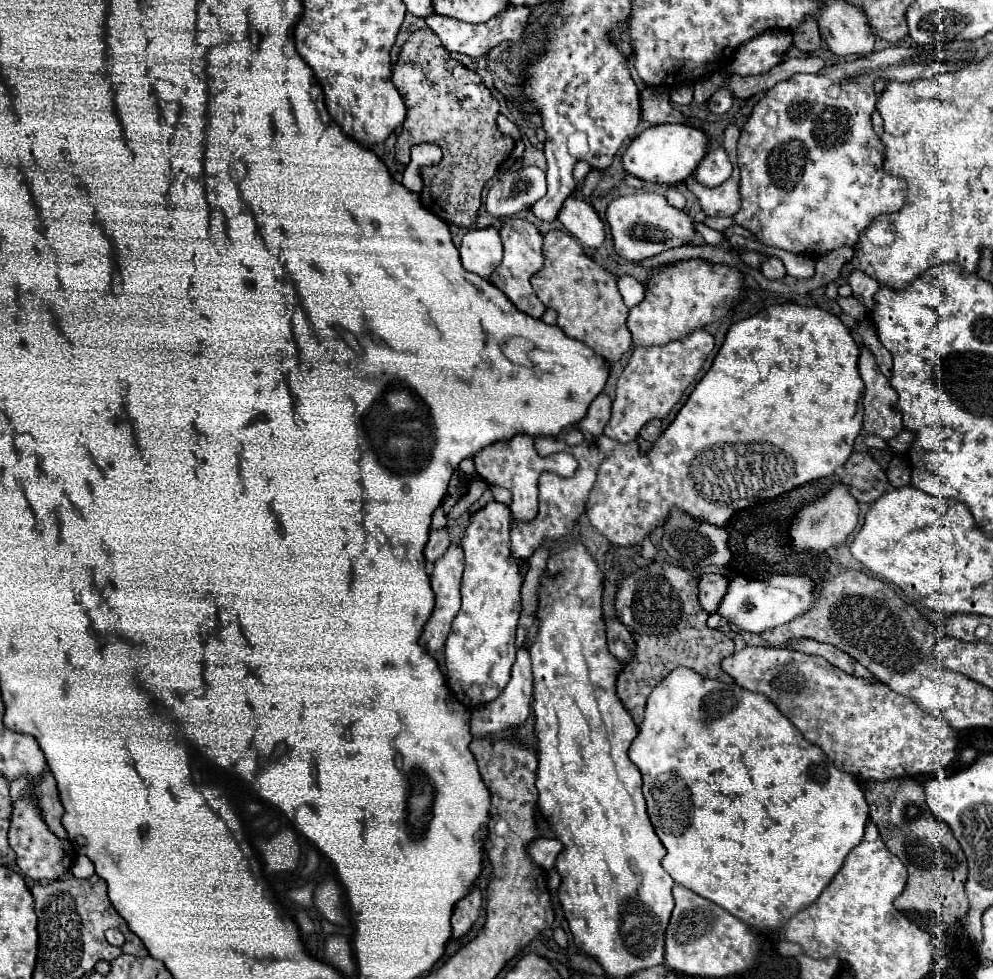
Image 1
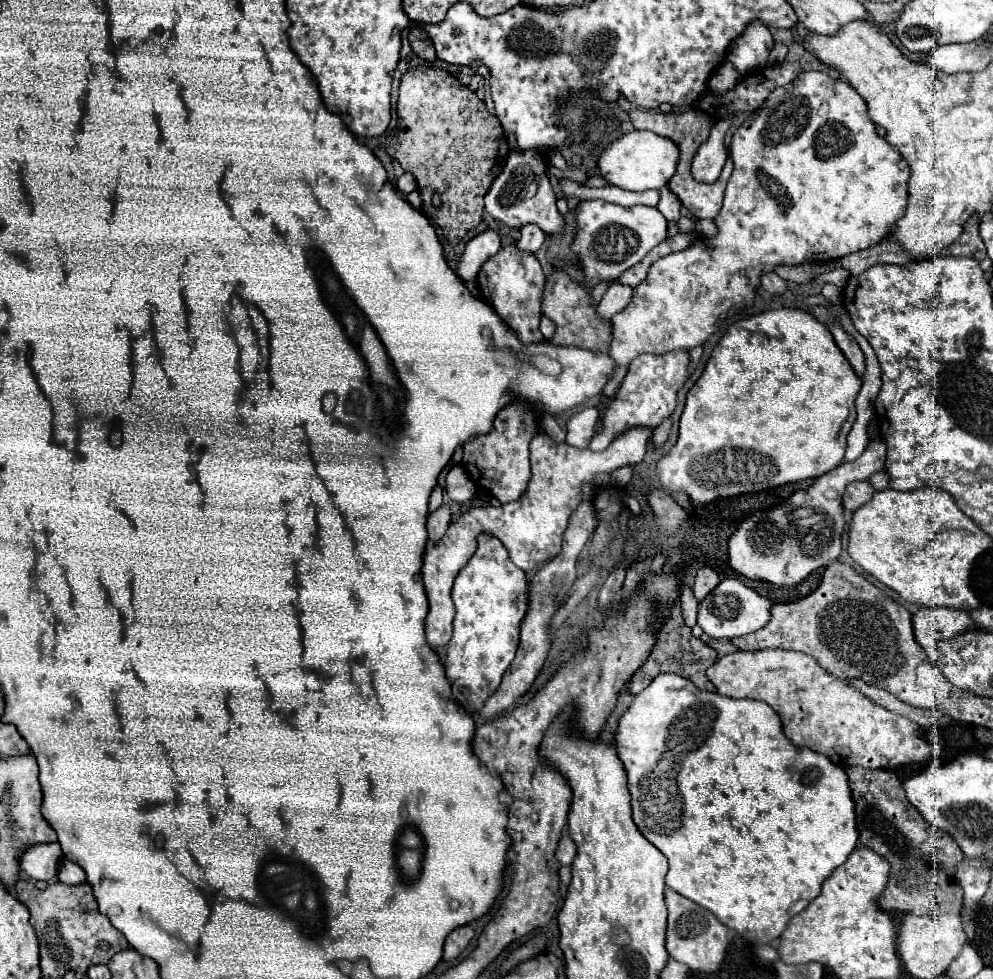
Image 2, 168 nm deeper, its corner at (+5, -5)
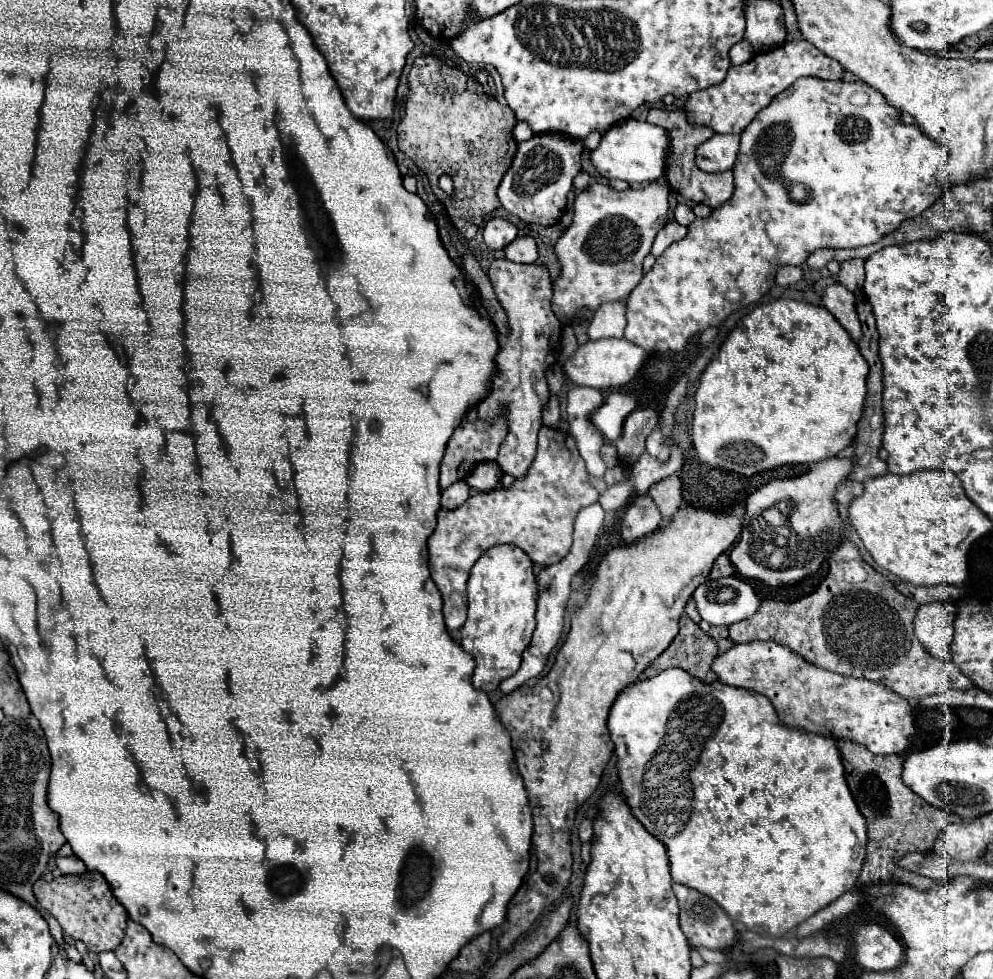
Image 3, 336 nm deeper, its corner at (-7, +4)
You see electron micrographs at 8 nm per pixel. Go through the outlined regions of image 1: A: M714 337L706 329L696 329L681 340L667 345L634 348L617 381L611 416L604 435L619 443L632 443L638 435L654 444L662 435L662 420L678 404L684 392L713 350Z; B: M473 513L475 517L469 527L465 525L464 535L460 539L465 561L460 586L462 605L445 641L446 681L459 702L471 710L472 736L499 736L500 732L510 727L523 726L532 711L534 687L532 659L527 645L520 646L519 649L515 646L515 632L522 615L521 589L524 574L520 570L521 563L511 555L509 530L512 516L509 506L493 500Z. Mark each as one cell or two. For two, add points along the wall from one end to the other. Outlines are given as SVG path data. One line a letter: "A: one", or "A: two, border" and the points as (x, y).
A: two, border (661, 420), (651, 418), (641, 428), (640, 434)
B: two, border (516, 649), (509, 678), (502, 691), (489, 702), (478, 704), (471, 711)

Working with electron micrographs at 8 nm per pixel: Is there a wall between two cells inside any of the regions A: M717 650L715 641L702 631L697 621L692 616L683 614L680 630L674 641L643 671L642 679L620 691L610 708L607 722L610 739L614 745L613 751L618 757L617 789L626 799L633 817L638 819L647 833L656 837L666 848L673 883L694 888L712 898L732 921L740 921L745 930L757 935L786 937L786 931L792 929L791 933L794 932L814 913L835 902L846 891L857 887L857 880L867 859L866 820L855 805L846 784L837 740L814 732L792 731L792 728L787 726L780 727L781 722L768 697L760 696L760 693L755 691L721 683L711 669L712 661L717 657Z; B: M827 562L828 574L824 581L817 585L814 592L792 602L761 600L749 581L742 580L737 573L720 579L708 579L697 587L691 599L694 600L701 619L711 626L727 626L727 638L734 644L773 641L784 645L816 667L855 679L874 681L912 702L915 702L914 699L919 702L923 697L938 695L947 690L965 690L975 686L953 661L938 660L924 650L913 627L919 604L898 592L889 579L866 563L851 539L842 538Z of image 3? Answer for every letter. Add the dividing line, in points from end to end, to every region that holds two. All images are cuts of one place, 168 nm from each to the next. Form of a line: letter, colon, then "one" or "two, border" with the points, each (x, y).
A: two, border (643, 677), (649, 677), (665, 668), (679, 667), (706, 682), (716, 680)
B: two, border (761, 600), (751, 616), (732, 622), (727, 626)

